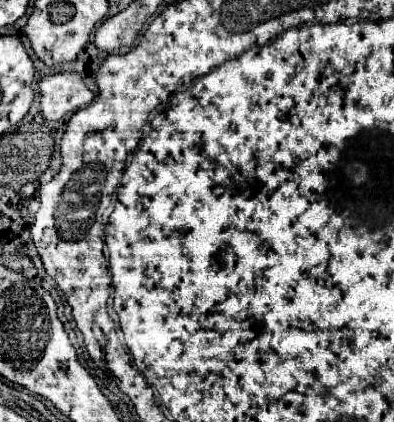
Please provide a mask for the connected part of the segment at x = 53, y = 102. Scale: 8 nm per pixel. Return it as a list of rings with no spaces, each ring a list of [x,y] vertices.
[[[59,71],[47,75],[39,83],[41,89],[41,113],[45,119],[59,121],[65,113],[73,113],[93,101],[95,93],[87,89],[85,75],[77,71]]]

